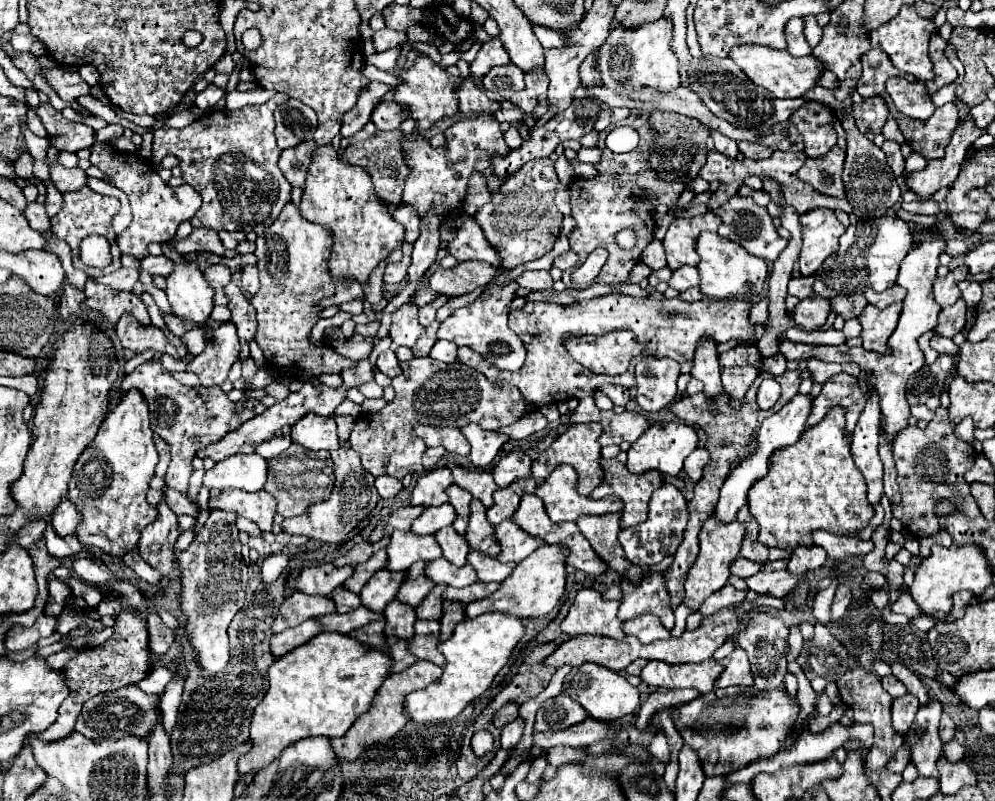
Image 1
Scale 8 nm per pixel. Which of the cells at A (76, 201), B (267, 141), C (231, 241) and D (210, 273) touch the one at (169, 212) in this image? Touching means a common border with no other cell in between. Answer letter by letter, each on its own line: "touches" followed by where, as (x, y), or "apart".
A: touches (117, 245)
B: touches (198, 194)
C: apart
D: apart

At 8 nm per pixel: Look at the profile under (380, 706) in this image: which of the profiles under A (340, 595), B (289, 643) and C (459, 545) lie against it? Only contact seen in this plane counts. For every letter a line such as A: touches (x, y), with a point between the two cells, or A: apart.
A: apart
B: apart
C: apart

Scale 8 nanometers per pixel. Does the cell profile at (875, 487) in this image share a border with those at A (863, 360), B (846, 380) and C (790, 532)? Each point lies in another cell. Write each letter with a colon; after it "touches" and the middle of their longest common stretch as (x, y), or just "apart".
A: touches (879, 405)
B: touches (858, 418)
C: touches (860, 472)

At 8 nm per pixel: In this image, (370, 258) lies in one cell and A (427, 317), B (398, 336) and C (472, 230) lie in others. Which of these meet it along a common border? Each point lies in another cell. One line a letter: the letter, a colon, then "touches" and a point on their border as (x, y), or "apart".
A: apart
B: apart
C: apart

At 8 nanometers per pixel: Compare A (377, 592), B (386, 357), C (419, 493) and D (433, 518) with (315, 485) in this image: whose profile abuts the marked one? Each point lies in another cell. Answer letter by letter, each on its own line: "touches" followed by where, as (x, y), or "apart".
A: apart
B: apart
C: apart
D: apart

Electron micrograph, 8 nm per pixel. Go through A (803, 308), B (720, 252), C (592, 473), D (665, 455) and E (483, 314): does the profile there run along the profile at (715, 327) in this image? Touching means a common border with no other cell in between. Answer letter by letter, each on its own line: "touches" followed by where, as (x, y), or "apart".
A: apart
B: touches (728, 298)
C: touches (589, 422)
D: touches (641, 434)
E: touches (492, 362)

